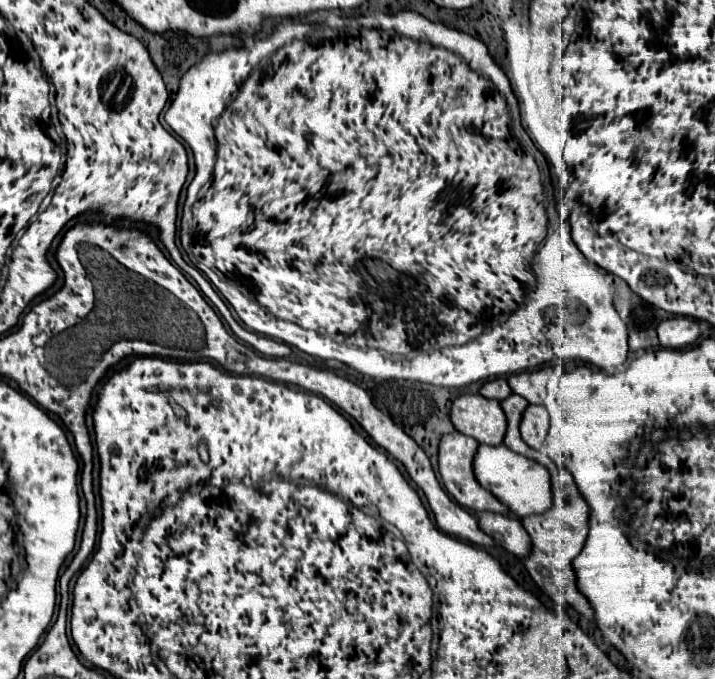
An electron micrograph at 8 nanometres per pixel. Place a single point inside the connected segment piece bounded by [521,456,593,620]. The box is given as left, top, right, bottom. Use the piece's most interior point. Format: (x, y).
(557, 536)

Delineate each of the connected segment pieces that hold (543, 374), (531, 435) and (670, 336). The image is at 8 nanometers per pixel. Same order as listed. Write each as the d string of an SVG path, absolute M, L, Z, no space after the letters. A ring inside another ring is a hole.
M547 368L535 370L535 372L511 374L507 382L511 390L523 396L529 404L541 404L547 396Z
M527 406L521 420L521 438L535 450L539 450L549 434L549 422L545 416L549 416L545 406Z
M673 316L661 320L657 326L657 336L661 346L669 348L685 348L699 338L699 326L695 320L685 316Z

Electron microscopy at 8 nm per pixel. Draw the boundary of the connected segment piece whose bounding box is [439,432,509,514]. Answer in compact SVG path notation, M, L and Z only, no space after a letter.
M451 432L445 434L439 440L439 474L443 478L445 490L449 492L449 496L459 502L463 508L467 510L489 510L489 512L499 512L499 514L509 514L509 510L497 500L493 498L491 492L487 492L485 488L481 488L473 476L473 454L477 450L477 440L461 434L461 432Z

